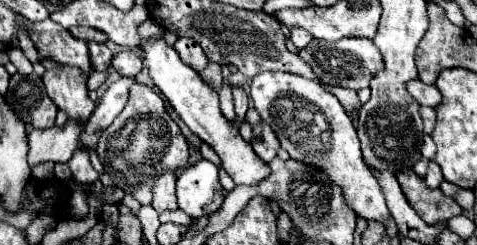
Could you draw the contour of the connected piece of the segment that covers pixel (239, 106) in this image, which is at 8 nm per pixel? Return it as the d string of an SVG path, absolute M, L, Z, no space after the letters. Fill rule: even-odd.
M234 86L232 88L232 96L234 96L234 108L236 108L236 114L238 114L238 118L236 118L236 126L246 118L246 110L248 110L248 96L246 96L246 92L240 88L240 86Z

